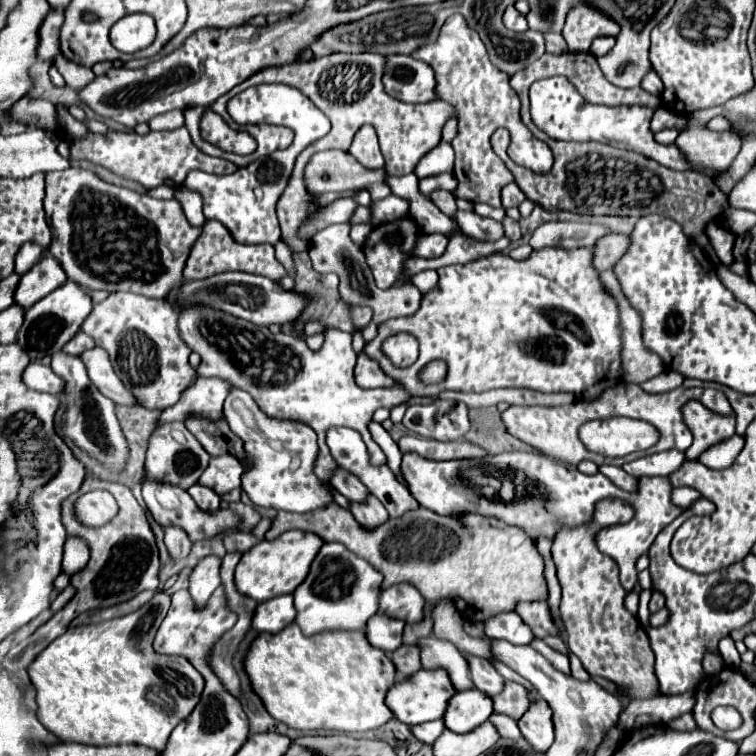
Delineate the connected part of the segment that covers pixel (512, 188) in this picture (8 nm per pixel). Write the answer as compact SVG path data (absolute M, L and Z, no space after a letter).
M509 183L509 185L505 185L503 191L501 191L501 205L503 205L505 209L517 207L523 199L525 199L525 193L517 187L517 183Z

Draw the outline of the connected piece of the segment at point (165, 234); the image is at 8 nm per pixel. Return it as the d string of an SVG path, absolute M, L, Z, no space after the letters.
M69 167L65 171L51 171L45 175L45 213L47 213L47 223L49 223L49 229L51 229L51 255L61 263L61 267L65 269L67 277L79 285L83 285L85 289L93 291L93 289L105 289L105 291L133 291L133 293L141 293L141 295L147 295L147 297L167 297L169 289L175 287L183 275L183 267L185 267L185 261L187 261L187 255L191 251L191 245L195 243L195 239L199 237L201 229L199 227L191 227L183 215L183 207L177 199L169 199L169 201L159 201L159 199L153 199L149 197L147 193L135 193L131 189L125 189L125 187L117 187L117 185L111 185L111 183L105 183L101 181L93 171L87 171L87 169L75 169L75 167Z

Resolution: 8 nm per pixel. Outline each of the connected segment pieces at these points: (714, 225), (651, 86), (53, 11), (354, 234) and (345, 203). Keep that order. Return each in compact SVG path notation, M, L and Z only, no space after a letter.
M709 221L707 227L705 227L705 233L707 233L707 237L709 237L709 241L711 241L717 257L719 257L725 265L729 265L729 263L733 261L731 249L733 249L733 243L735 243L735 235L733 235L731 231L723 229L717 221Z
M651 69L651 71L645 75L645 79L641 81L641 87L643 87L647 93L651 93L651 95L661 95L661 91L663 91L663 81L661 81L659 75Z
M51 7L39 27L39 61L53 61L59 53L59 29L65 19L65 9Z
M367 223L367 225L351 225L351 239L357 243L357 245L363 245L367 235L375 229L375 225Z
M337 199L333 201L327 211L323 211L323 215L319 217L325 225L333 225L333 223L349 223L349 219L353 217L355 209L357 209L357 201L353 199Z

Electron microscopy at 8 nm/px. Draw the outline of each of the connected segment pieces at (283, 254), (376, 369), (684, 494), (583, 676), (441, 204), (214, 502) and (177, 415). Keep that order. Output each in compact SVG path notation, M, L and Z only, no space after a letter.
M281 241L275 245L275 255L277 255L277 259L283 263L283 267L287 269L287 273L289 273L289 275L293 275L293 273L295 273L295 269L293 269L291 253L289 253L289 249L287 249L287 247L283 247L283 243L281 243Z
M365 351L357 353L357 365L355 365L355 381L359 387L363 389L377 389L377 387L391 387L395 383L395 379L387 377L379 363L373 361L371 357L367 357Z
M679 487L679 489L673 489L673 497L671 499L673 499L675 505L687 509L687 503L691 503L693 499L699 499L699 497L701 497L699 491L689 489L689 487Z
M569 653L571 675L581 681L590 679L589 673L584 669L579 658L573 653Z
M437 191L437 193L433 193L433 195L431 195L431 199L433 199L433 201L435 201L435 205L437 205L445 215L449 215L449 217L457 211L457 205L455 205L453 195L451 195L451 193L447 193L447 191Z
M195 483L195 485L189 487L187 491L189 491L189 495L195 499L195 503L197 503L203 511L215 511L215 509L219 509L221 497L215 495L215 491L211 491L209 487L203 487L203 485Z
M197 375L195 383L191 383L191 387L183 391L179 403L167 407L161 413L159 425L169 421L185 421L189 415L201 415L217 421L223 415L223 401L231 393L231 389L233 385L225 379L203 379L201 375Z

